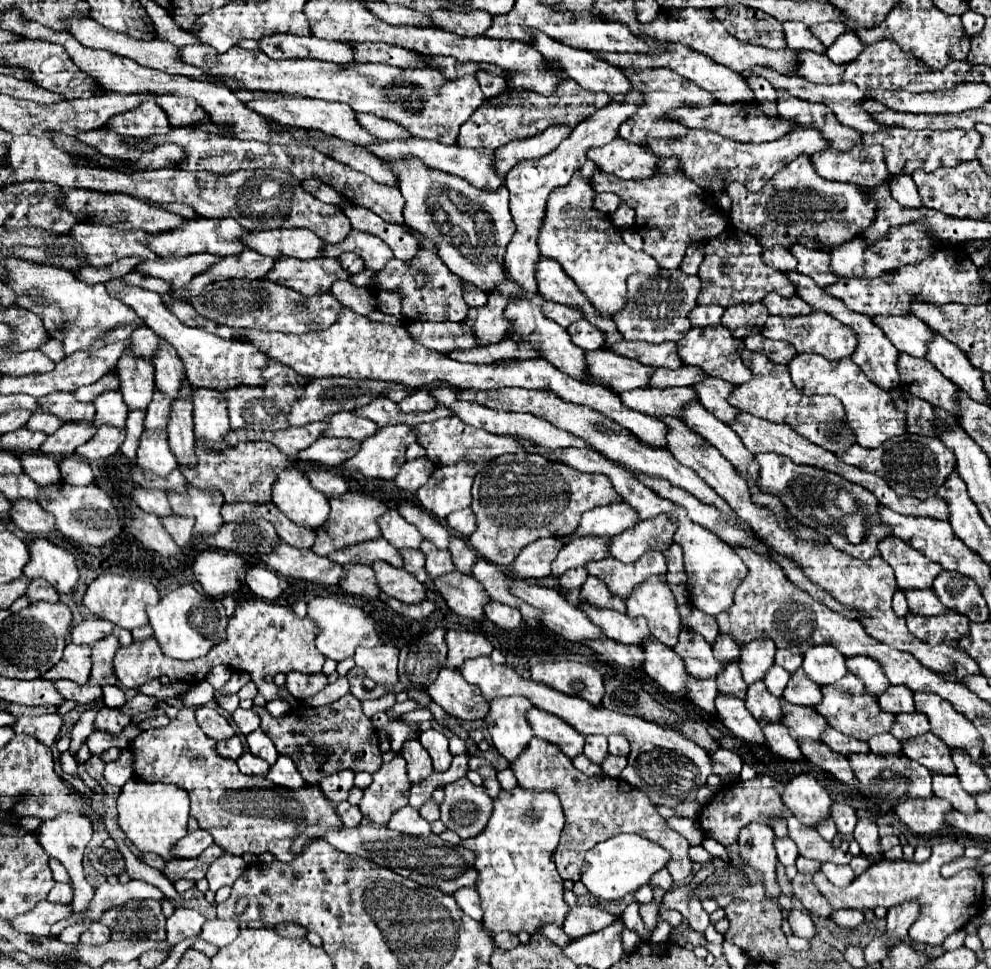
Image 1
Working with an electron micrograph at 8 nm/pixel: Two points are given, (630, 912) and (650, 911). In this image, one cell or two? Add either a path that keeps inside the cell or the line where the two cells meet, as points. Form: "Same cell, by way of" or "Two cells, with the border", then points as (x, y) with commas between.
Two cells, with the border (640, 904), (640, 914), (644, 926), (651, 932)

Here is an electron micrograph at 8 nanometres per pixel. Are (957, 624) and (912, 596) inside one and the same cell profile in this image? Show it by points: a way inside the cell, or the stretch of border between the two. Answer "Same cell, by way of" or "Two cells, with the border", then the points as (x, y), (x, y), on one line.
Two cells, with the border (909, 612), (919, 615), (933, 616), (941, 615), (941, 613), (944, 613), (948, 610)

